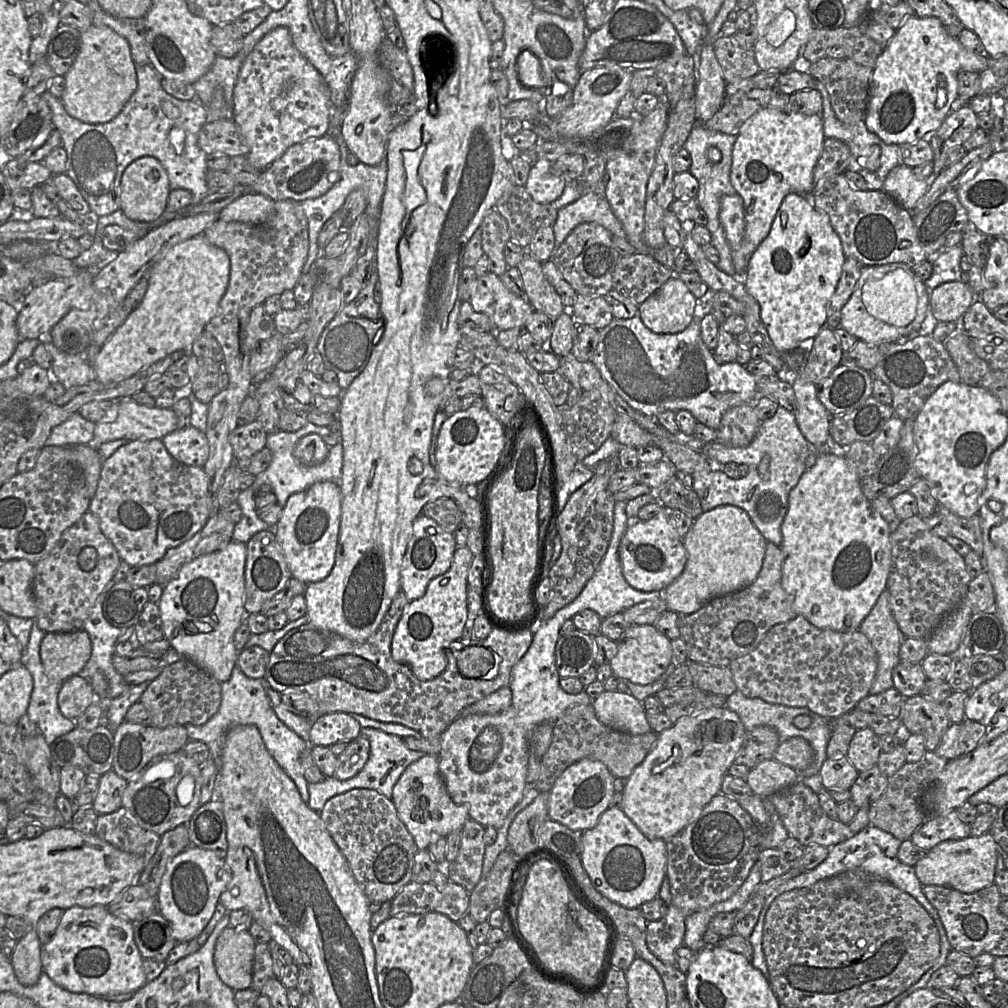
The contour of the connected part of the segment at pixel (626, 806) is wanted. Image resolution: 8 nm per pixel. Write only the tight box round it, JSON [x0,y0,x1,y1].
[622,707,747,841]

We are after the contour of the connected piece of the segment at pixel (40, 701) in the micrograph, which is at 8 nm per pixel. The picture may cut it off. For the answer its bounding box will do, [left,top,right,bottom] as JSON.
[21,620,77,745]

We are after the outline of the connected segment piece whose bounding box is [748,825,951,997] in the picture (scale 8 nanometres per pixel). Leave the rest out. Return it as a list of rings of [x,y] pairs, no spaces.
[[[869,825],[857,834],[853,835],[849,839],[846,839],[843,842],[840,842],[829,849],[829,854],[827,858],[816,868],[813,870],[803,872],[797,877],[789,880],[785,884],[781,885],[778,889],[773,891],[764,901],[763,907],[759,914],[759,919],[757,924],[755,925],[748,941],[751,943],[753,947],[753,956],[751,959],[751,964],[758,970],[762,972],[764,977],[769,980],[769,972],[766,963],[766,959],[764,956],[764,952],[762,949],[762,939],[763,939],[763,925],[765,920],[765,915],[767,910],[769,909],[771,903],[780,895],[785,892],[808,887],[813,885],[814,883],[830,878],[832,876],[836,876],[838,874],[848,872],[848,871],[857,871],[863,872],[866,874],[870,874],[878,879],[883,879],[892,885],[896,886],[903,892],[908,893],[913,898],[915,898],[919,904],[928,912],[928,914],[932,917],[937,927],[940,936],[940,954],[933,966],[918,980],[917,983],[912,985],[907,990],[907,997],[915,992],[921,987],[925,986],[926,983],[930,982],[930,978],[935,971],[937,971],[942,966],[946,965],[947,956],[951,952],[951,945],[948,941],[947,934],[945,928],[940,920],[940,917],[933,907],[933,905],[929,902],[926,896],[923,893],[923,885],[920,883],[919,879],[916,876],[915,869],[913,866],[908,866],[900,862],[897,858],[899,847],[902,843],[902,840],[894,837],[892,834],[881,830],[875,826]]]

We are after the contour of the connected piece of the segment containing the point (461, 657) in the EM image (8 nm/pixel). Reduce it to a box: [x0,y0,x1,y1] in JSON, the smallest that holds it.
[456,646,500,678]

